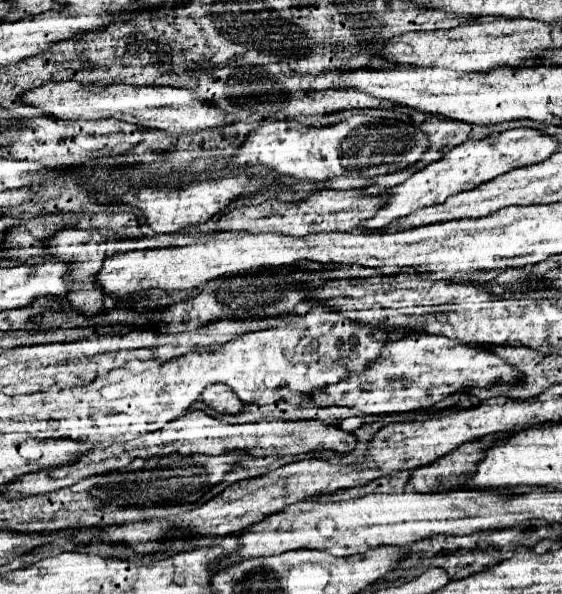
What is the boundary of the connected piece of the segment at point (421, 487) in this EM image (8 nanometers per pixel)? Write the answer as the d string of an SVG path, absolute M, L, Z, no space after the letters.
M502 433L482 437L478 441L468 441L458 449L450 451L448 455L444 455L442 459L426 467L414 469L410 479L414 491L430 493L430 491L460 489L466 475L474 471L474 463L478 463L478 457L482 457L482 443L490 443L490 439L502 439Z

